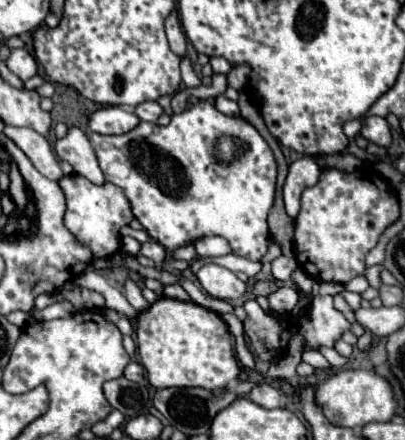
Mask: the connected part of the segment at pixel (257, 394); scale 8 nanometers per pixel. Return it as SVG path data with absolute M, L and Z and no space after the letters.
M261 383L257 387L253 387L253 391L249 393L249 399L265 409L275 409L281 405L281 395L277 389L273 389L269 383Z

